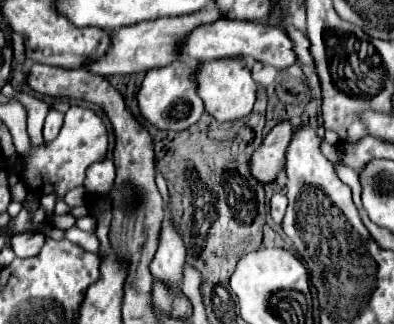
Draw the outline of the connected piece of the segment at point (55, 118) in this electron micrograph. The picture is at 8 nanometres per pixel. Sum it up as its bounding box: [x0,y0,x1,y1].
[43,110,63,142]

